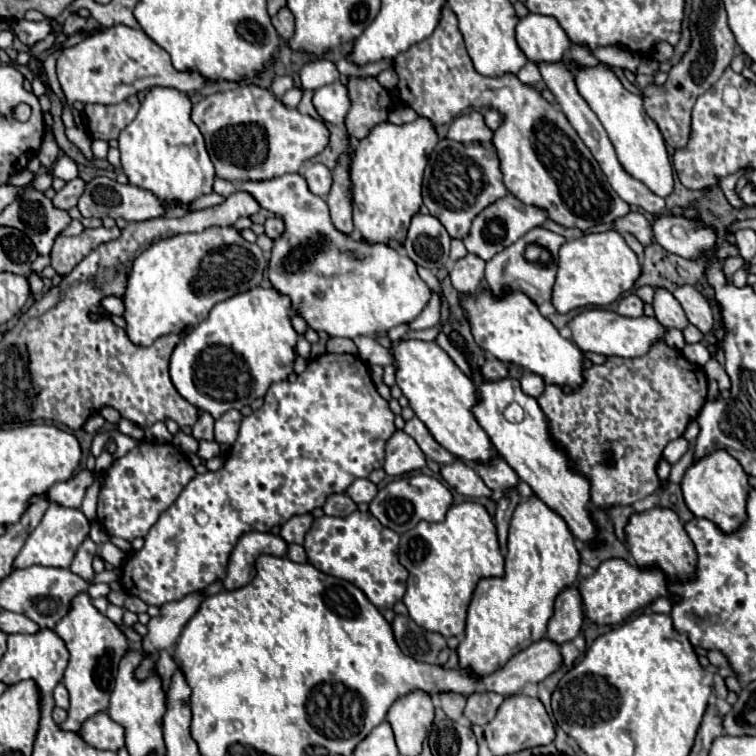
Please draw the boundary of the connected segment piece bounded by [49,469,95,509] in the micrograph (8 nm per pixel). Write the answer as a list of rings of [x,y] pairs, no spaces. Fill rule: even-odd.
[[[81,469],[71,479],[67,479],[67,483],[55,483],[55,487],[49,489],[49,501],[77,509],[81,507],[85,491],[93,483],[93,479],[95,479],[93,471]]]

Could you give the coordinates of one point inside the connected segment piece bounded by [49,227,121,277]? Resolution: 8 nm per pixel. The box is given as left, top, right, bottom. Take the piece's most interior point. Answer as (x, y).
(67, 251)

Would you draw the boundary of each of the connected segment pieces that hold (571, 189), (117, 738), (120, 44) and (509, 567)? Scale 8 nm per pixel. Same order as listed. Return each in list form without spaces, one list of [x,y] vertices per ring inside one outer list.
[[[449,7],[441,9],[435,31],[421,43],[411,45],[405,53],[399,53],[393,63],[399,75],[399,87],[393,91],[385,91],[375,77],[349,79],[347,89],[351,95],[351,109],[345,125],[355,139],[363,139],[377,123],[387,121],[393,99],[405,101],[417,115],[431,119],[435,125],[449,123],[465,109],[491,107],[505,117],[492,141],[509,193],[527,205],[547,209],[551,221],[583,231],[597,223],[613,223],[613,219],[629,211],[629,205],[615,195],[599,163],[579,139],[563,111],[543,99],[541,91],[521,83],[517,75],[485,77],[475,71],[463,35],[459,33],[457,17]]]
[[[107,713],[91,715],[91,719],[83,721],[83,727],[79,727],[77,735],[85,739],[91,747],[97,749],[111,749],[117,751],[125,745],[125,731],[119,723],[115,723]]]
[[[115,25],[83,39],[81,43],[61,51],[57,59],[57,77],[69,103],[101,103],[113,105],[153,87],[171,87],[183,93],[197,91],[207,81],[197,73],[181,73],[171,65],[171,57],[141,29]]]
[[[529,497],[521,501],[513,513],[507,537],[507,555],[505,555],[505,573],[503,577],[481,579],[473,593],[471,605],[467,609],[467,623],[465,623],[465,639],[457,645],[459,667],[469,669],[473,677],[483,677],[507,663],[511,655],[527,649],[531,643],[539,641],[547,633],[547,621],[553,615],[553,601],[565,589],[571,587],[579,577],[579,551],[573,543],[573,535],[567,523],[551,511],[539,497]]]

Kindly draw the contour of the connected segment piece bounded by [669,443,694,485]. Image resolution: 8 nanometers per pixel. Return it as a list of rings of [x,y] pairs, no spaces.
[[[690,443],[687,453],[671,468],[669,481],[680,485],[683,475],[689,465],[693,462],[694,445]]]

